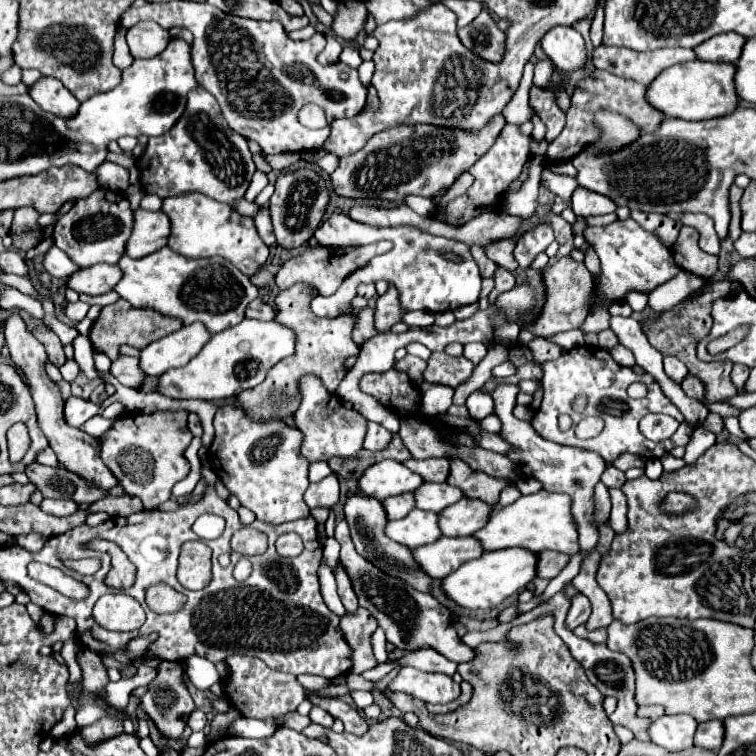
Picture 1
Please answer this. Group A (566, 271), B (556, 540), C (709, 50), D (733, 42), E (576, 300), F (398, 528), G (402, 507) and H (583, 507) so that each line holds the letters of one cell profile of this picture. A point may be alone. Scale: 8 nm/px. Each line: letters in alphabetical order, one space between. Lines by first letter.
A E
B
C D
F
G
H

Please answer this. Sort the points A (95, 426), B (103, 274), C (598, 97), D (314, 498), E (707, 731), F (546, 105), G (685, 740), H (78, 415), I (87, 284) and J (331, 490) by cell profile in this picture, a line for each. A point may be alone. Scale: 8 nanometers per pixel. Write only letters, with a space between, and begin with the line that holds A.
A
B I
C
D J
E
F
G
H

